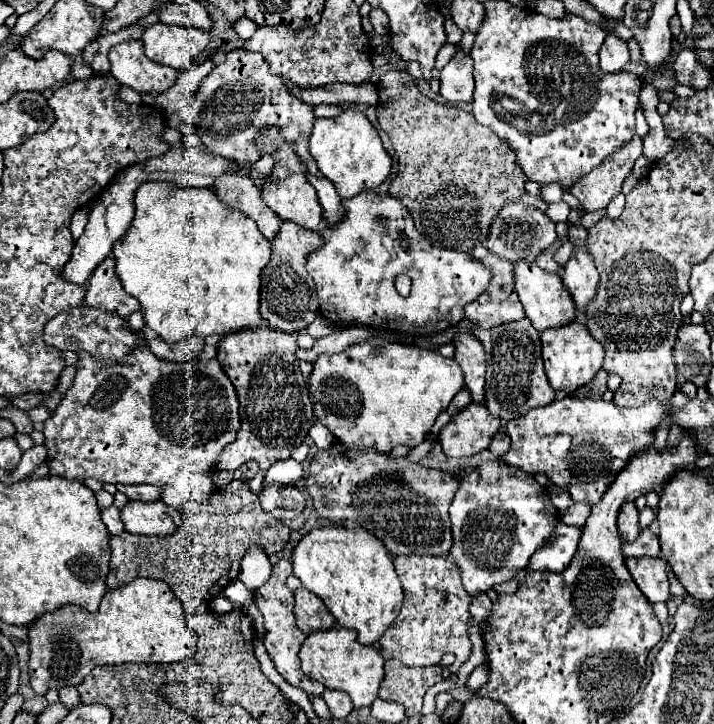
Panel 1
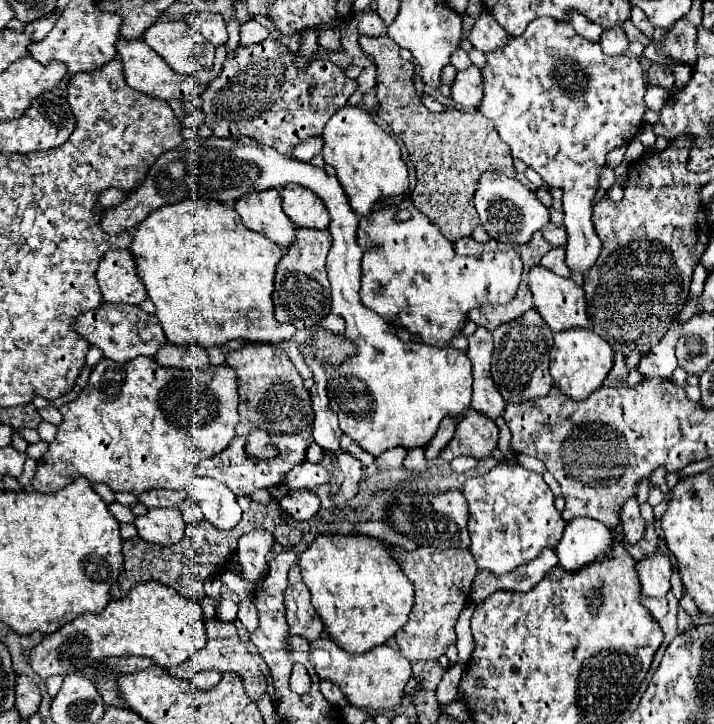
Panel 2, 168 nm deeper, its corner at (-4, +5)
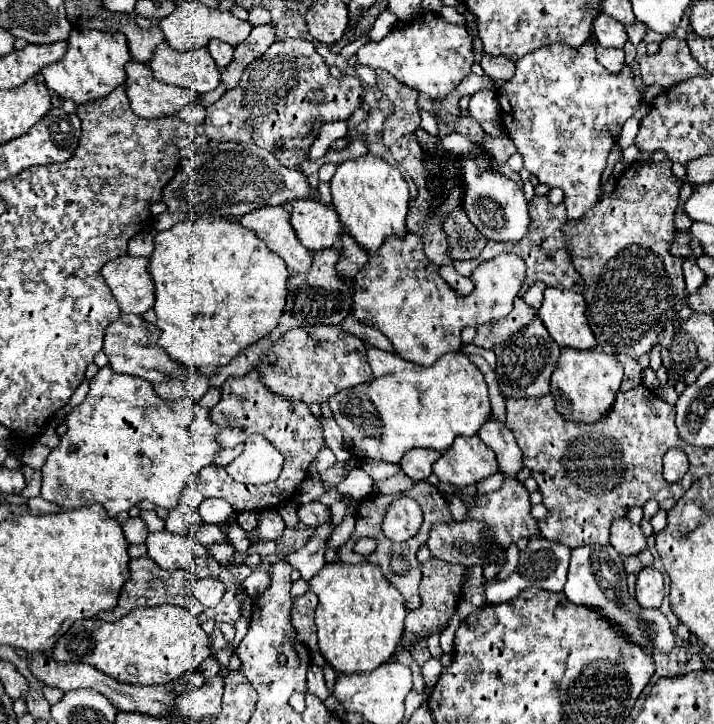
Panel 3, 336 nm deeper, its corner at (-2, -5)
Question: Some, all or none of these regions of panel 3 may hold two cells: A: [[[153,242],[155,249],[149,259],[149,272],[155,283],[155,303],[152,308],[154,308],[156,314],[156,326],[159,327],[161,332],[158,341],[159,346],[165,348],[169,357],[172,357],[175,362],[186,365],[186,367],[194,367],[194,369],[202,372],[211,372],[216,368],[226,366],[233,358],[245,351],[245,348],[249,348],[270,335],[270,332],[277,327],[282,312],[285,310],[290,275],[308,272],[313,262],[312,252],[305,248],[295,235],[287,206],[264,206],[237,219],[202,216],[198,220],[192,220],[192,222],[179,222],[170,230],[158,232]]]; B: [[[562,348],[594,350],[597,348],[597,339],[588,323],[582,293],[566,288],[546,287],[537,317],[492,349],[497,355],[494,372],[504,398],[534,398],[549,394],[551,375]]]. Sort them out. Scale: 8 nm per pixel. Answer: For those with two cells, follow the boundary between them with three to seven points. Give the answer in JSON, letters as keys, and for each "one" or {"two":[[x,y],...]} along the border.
{"A":{"two":[[237,219],[245,227],[250,227],[286,263],[287,269],[291,273]]},"B":{"two":[[538,314],[550,337],[561,348]]}}

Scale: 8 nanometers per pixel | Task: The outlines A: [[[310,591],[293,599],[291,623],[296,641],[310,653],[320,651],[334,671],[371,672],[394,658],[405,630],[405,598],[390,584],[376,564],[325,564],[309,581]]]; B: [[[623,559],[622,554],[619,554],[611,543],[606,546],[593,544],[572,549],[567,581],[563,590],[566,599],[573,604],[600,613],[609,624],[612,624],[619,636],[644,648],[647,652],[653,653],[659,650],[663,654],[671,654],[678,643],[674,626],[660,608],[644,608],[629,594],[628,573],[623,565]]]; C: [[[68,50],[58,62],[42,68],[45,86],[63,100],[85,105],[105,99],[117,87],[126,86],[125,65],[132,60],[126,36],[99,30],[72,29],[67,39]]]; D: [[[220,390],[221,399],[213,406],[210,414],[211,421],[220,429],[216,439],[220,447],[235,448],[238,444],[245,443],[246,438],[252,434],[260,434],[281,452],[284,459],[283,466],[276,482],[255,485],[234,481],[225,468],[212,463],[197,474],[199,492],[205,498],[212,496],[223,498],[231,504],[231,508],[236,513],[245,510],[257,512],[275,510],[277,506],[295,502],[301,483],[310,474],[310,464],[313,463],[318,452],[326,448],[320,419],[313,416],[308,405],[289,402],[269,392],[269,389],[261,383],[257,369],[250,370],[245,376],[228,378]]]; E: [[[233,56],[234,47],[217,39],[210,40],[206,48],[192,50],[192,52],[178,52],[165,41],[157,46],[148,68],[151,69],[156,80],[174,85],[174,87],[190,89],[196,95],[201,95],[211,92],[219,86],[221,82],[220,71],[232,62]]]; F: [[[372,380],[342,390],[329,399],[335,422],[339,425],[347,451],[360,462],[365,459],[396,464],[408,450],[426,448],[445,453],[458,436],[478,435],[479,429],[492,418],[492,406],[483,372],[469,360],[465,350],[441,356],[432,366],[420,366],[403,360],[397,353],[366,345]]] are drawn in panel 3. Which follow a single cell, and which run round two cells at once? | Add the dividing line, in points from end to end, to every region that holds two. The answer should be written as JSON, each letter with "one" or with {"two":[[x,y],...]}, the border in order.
{"A":{"two":[[310,591],[314,593],[318,600],[314,609],[314,623],[319,650]]},"B":"one","C":"one","D":"one","E":{"two":[[207,47],[213,59],[219,71]]},"F":"one"}

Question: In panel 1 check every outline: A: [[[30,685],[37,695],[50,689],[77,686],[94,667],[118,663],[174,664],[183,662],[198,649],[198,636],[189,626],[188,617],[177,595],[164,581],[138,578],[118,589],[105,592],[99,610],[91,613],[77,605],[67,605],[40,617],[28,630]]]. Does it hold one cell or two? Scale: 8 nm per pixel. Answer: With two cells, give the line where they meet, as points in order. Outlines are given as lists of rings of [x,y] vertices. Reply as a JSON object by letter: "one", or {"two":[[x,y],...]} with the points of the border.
{"A":"one"}

